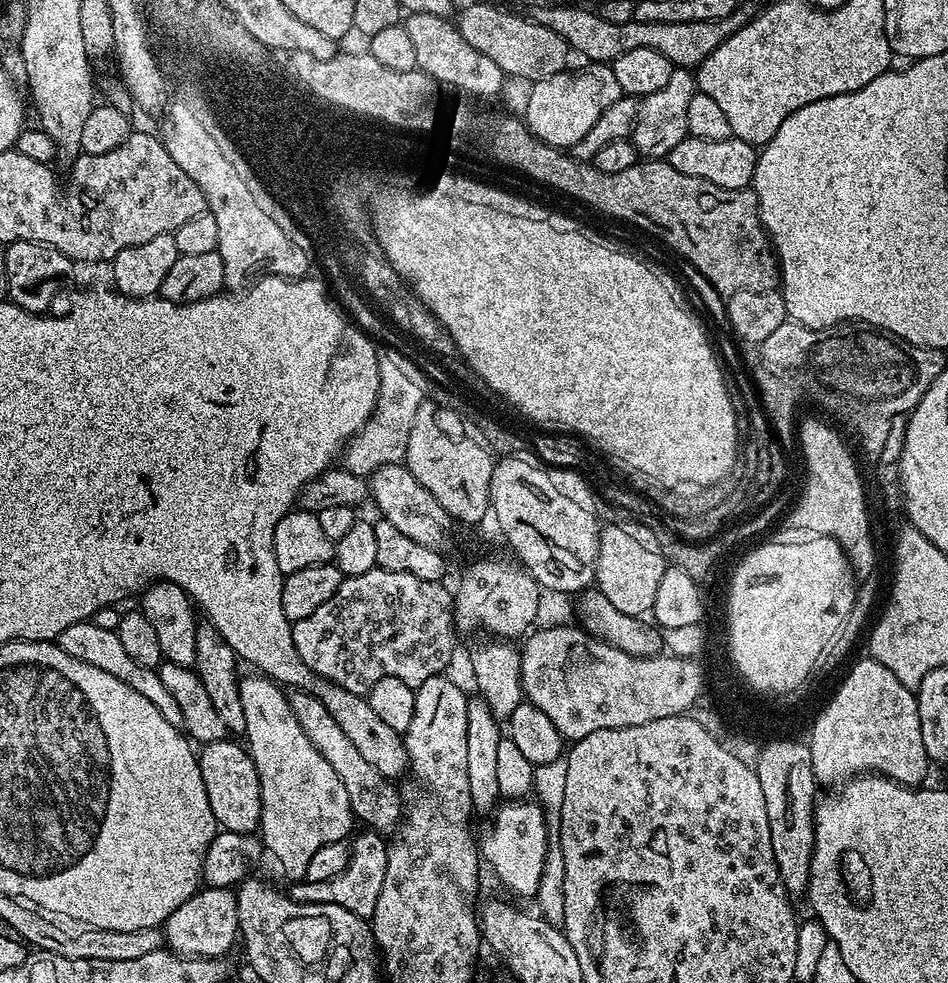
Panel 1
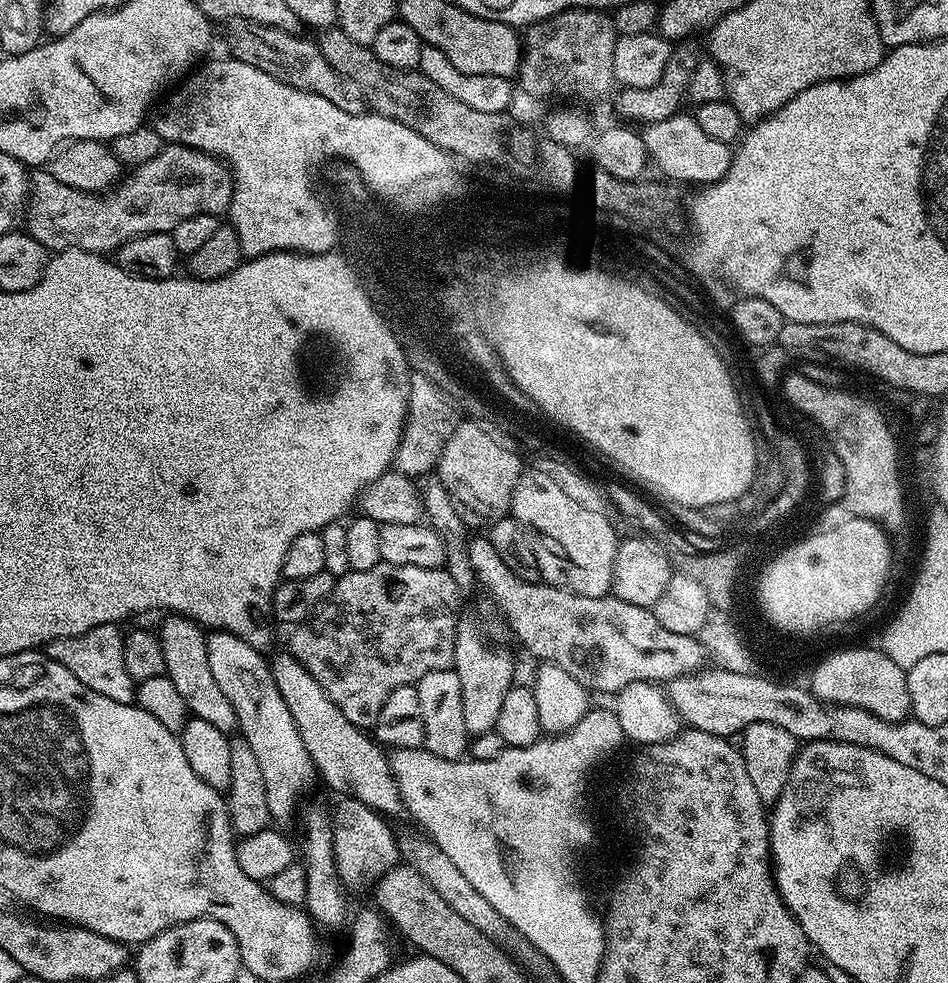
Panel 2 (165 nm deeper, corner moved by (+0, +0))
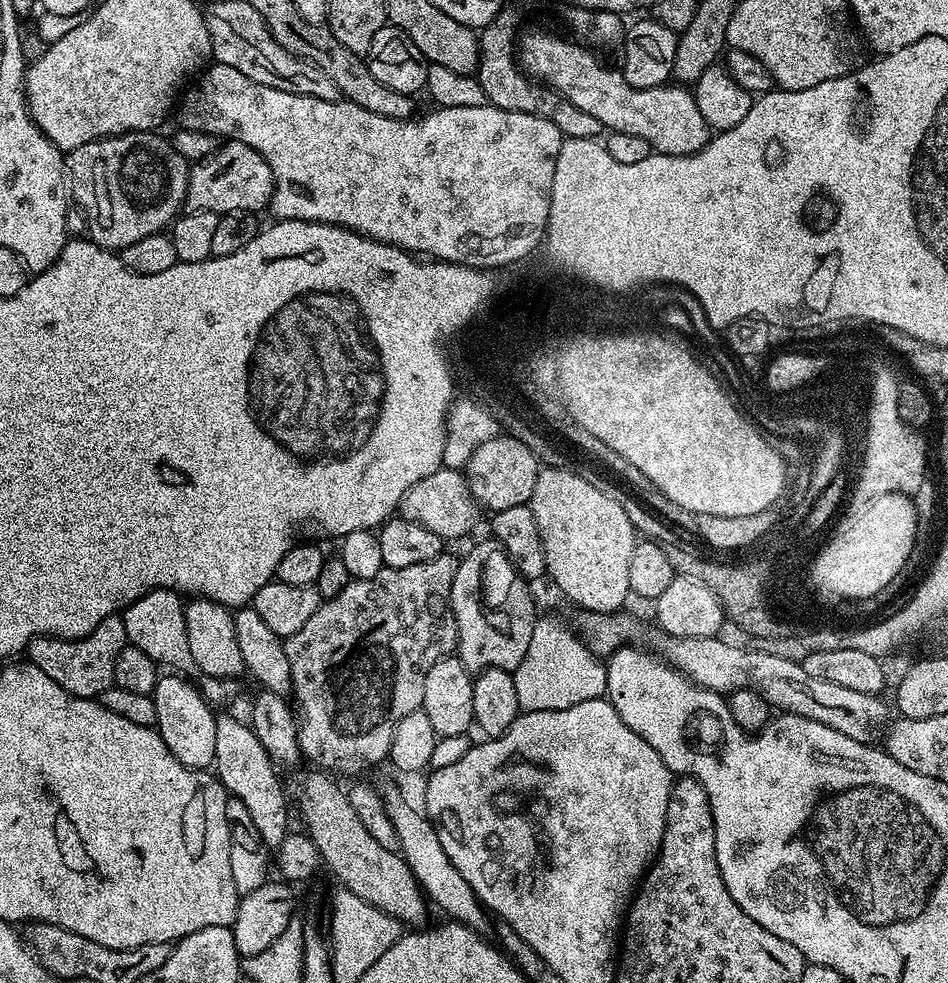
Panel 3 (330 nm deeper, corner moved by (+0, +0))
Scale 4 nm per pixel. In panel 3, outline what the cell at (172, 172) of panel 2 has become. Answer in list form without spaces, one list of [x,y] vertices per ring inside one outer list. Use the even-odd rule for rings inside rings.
[[[229,140],[221,143],[214,154],[205,160],[195,161],[188,170],[188,193],[184,199],[184,208],[189,212],[219,212],[230,210],[250,210],[260,214],[271,205],[274,190],[274,174],[254,150],[254,146],[246,146],[246,142]]]

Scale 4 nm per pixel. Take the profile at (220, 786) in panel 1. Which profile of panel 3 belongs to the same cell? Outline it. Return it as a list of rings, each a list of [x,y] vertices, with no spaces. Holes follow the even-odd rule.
[[[180,674],[161,675],[156,682],[156,689],[152,691],[152,701],[156,711],[156,723],[154,725],[159,732],[162,742],[188,768],[208,770],[213,767],[214,758],[214,726],[217,713],[213,705],[204,699],[199,687],[191,679]]]

